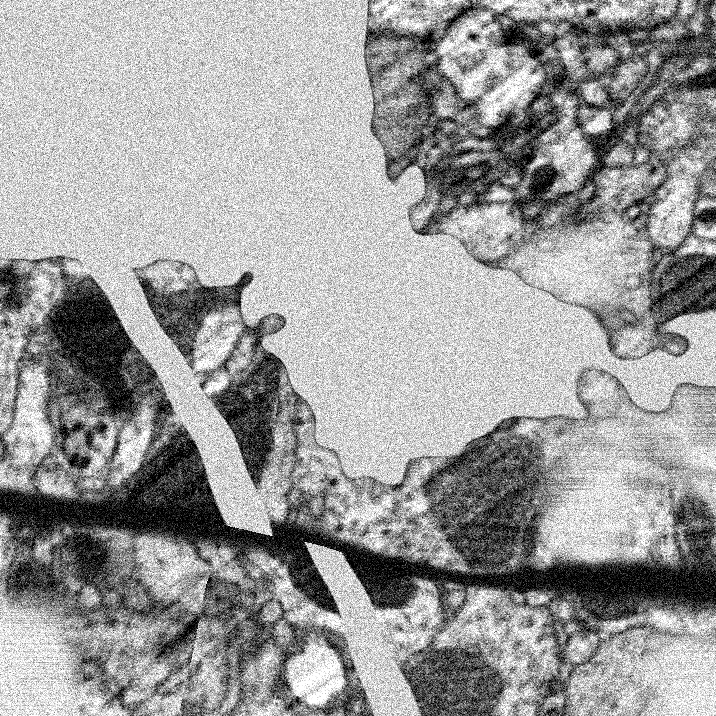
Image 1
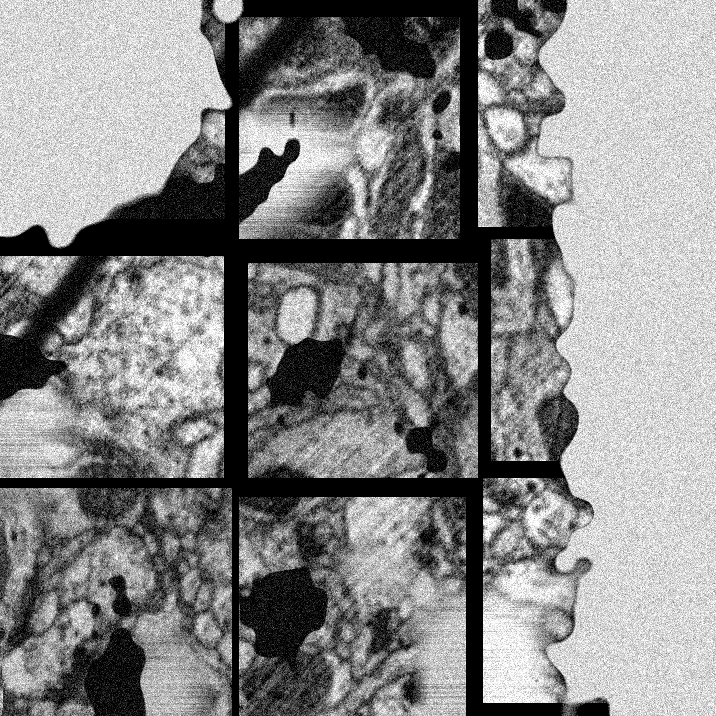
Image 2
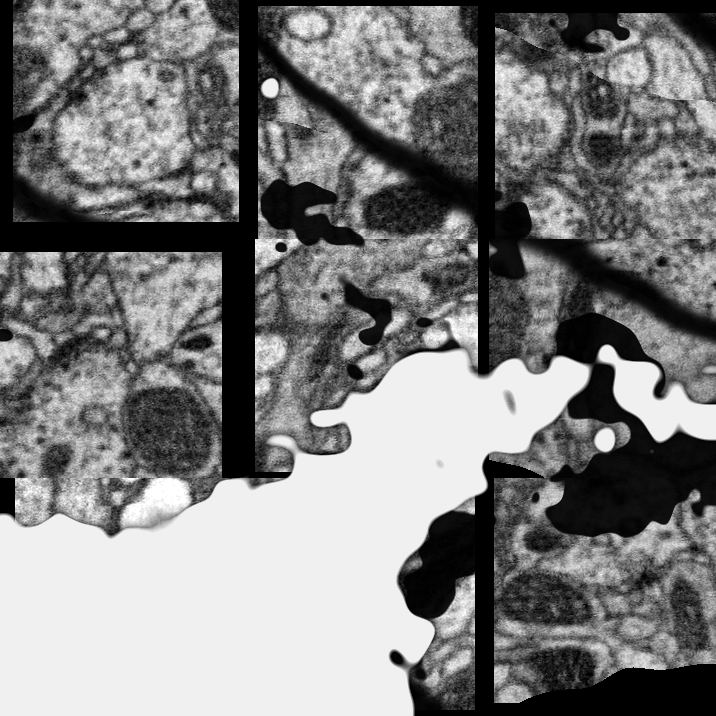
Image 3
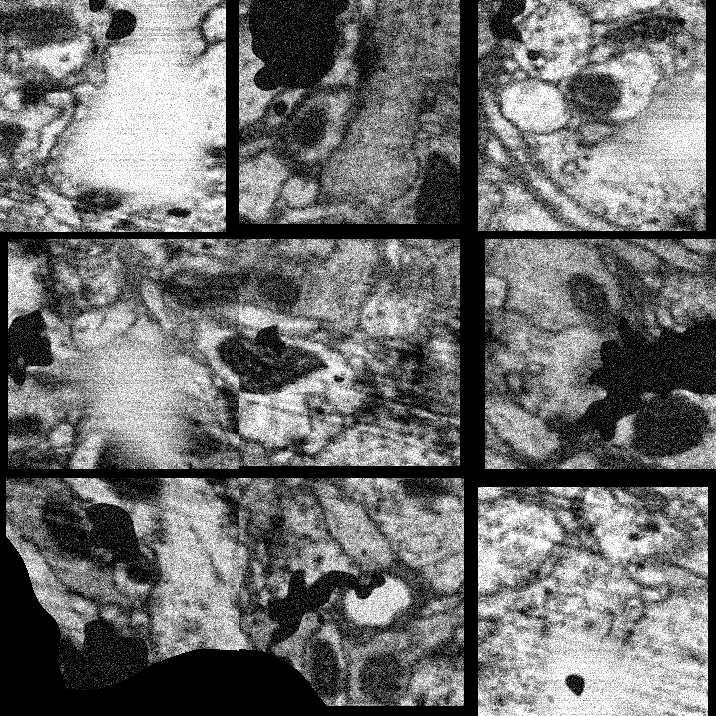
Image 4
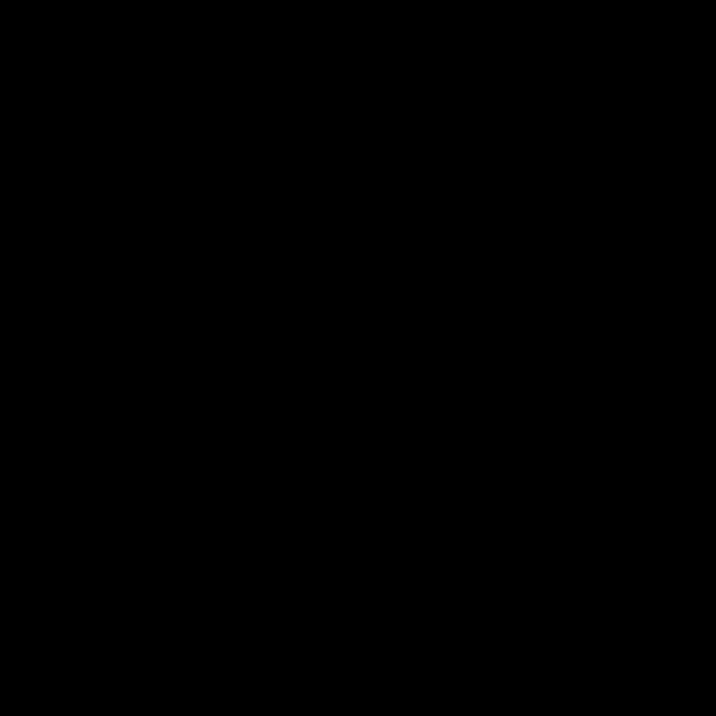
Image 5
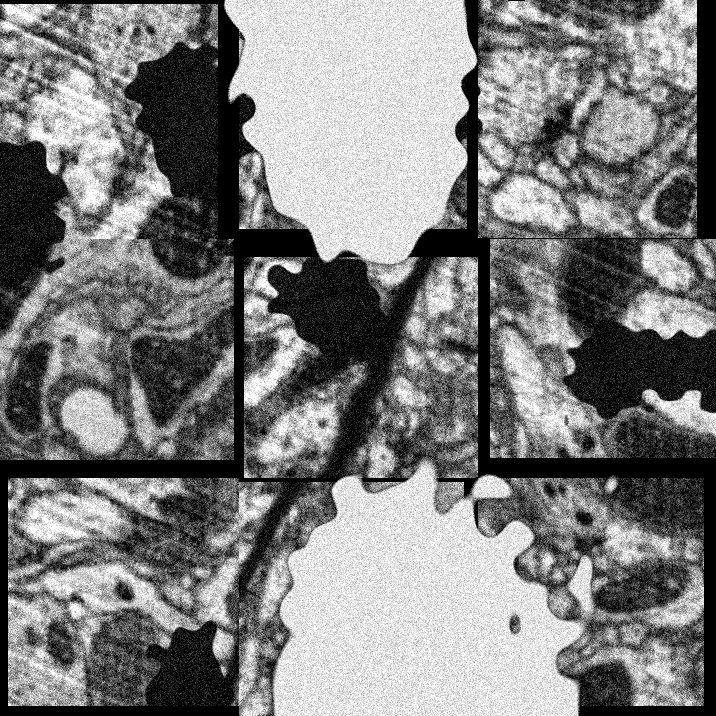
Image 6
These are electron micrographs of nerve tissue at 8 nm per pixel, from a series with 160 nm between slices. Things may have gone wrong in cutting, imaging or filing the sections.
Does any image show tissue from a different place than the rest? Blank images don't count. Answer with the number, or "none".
none

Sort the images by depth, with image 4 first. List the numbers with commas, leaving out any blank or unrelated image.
4, 1, 3, 2, 6

